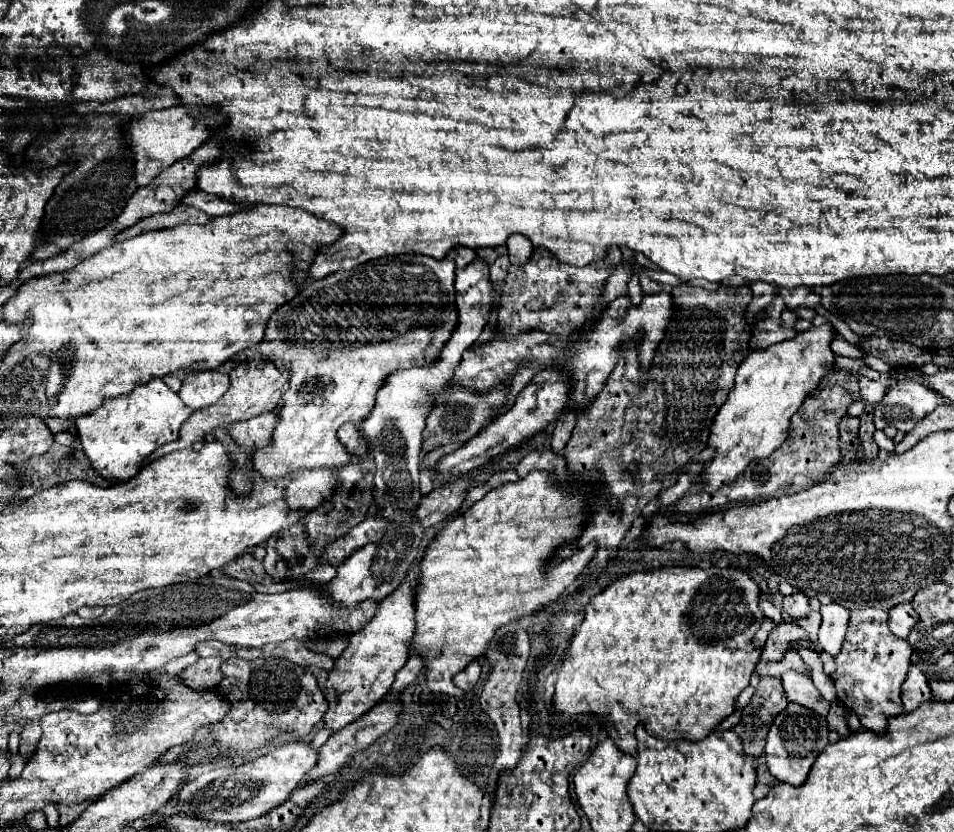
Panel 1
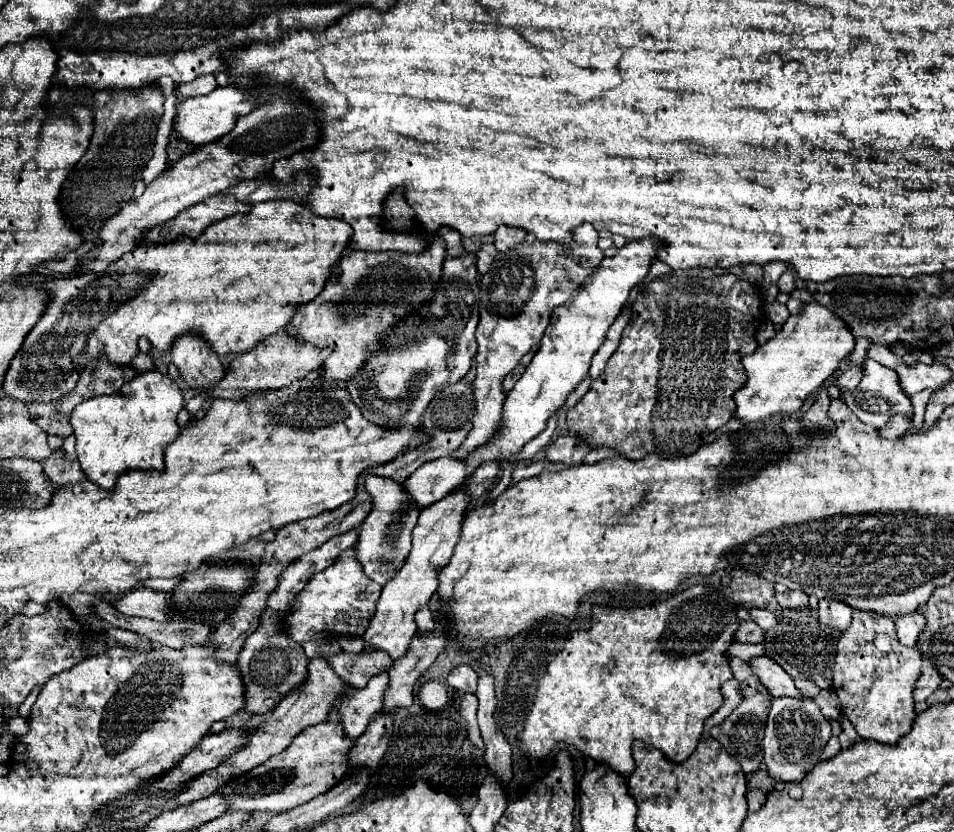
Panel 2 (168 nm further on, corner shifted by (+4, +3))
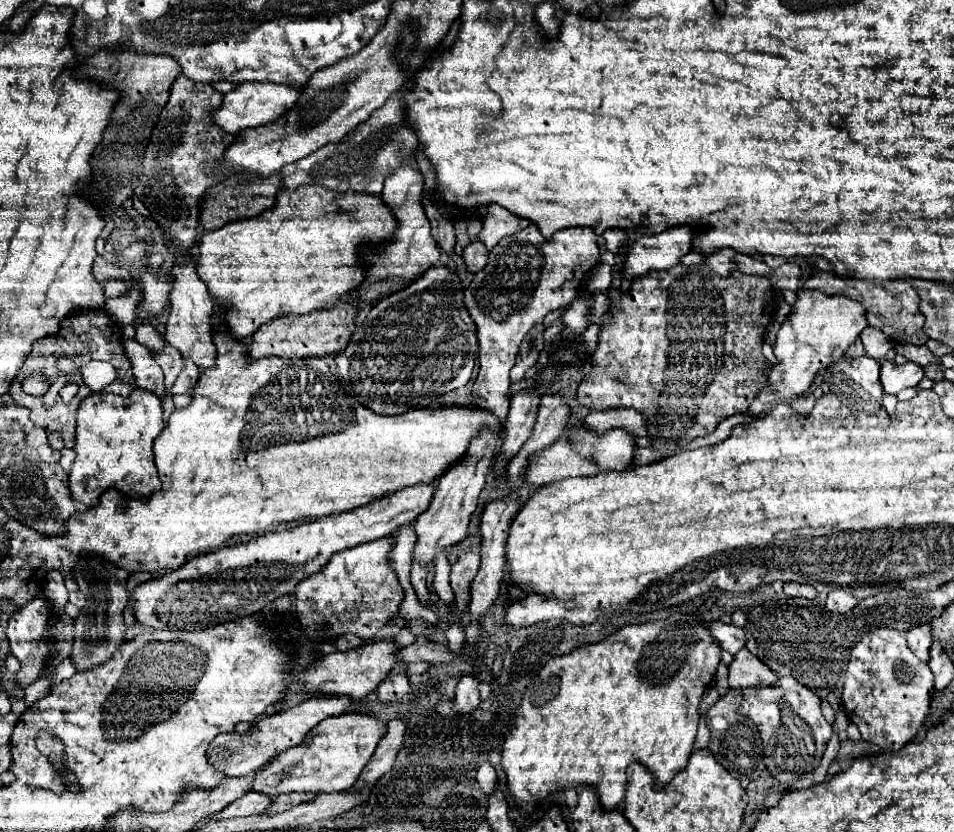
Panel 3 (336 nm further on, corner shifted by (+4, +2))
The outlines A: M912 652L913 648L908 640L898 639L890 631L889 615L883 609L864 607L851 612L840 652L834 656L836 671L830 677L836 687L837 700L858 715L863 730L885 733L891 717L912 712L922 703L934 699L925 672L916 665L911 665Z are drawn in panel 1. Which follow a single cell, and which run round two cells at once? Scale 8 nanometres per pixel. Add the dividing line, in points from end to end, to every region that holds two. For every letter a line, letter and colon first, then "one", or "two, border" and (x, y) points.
A: two, border (911, 665), (902, 683), (900, 693), (900, 700), (905, 711)

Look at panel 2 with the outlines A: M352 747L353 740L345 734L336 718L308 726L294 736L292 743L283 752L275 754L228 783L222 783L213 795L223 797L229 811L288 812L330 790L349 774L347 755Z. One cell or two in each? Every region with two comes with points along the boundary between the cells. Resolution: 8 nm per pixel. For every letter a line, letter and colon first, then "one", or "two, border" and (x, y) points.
A: one

